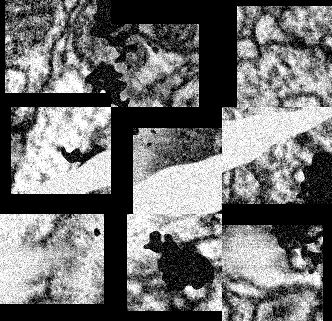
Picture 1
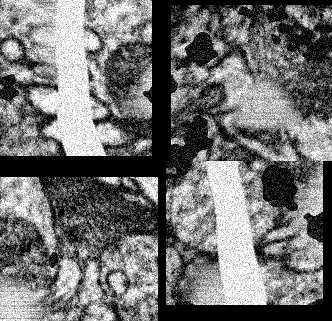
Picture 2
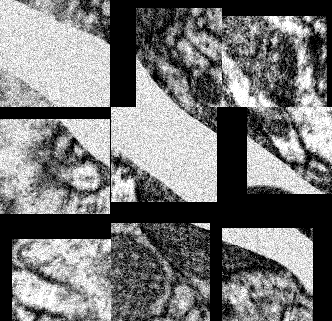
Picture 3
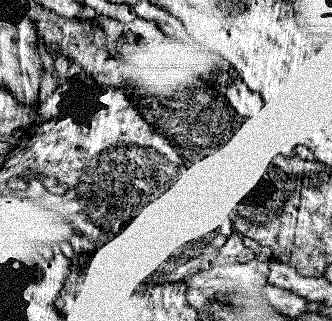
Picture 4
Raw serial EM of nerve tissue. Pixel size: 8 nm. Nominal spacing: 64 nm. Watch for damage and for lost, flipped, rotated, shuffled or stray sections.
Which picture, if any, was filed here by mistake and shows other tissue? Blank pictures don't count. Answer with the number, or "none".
none

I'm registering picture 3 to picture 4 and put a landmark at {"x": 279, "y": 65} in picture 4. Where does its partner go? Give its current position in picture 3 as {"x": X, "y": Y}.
{"x": 330, "y": 112}

